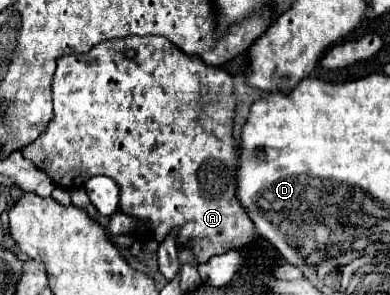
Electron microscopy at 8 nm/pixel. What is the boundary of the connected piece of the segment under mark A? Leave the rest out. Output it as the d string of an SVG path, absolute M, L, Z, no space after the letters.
M127 37L127 39L115 39L107 43L99 43L93 47L87 55L67 55L61 57L57 63L57 71L53 77L53 119L47 125L45 133L41 133L31 145L27 145L21 153L25 159L35 163L39 169L43 169L57 187L63 187L67 191L79 189L95 175L111 177L121 187L121 201L119 209L127 215L145 219L151 223L149 235L153 235L157 241L163 241L165 235L171 229L179 227L177 243L191 243L199 263L209 261L213 255L221 255L229 249L247 249L251 247L259 235L255 233L255 227L239 201L235 199L235 167L237 167L237 143L231 137L231 125L235 117L235 95L233 95L233 81L227 71L221 67L209 67L199 57L189 57L181 49L175 49L165 37Z

